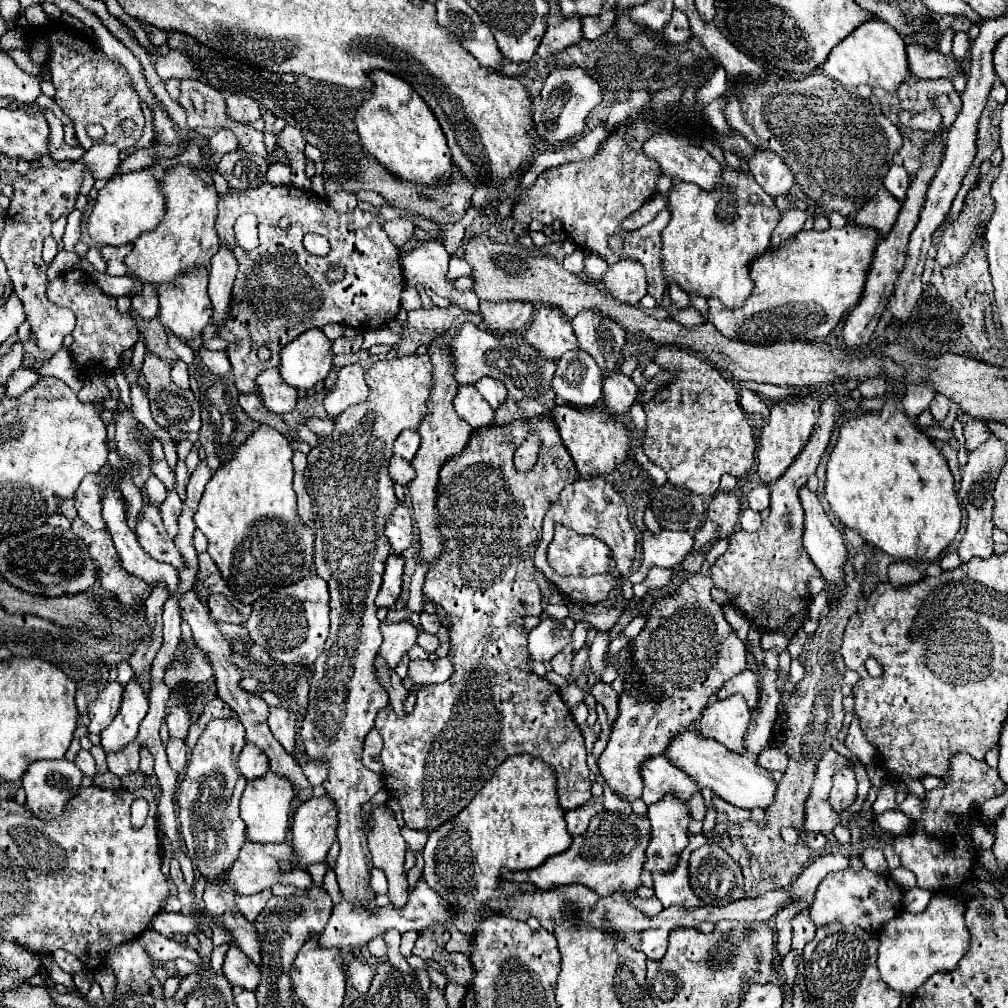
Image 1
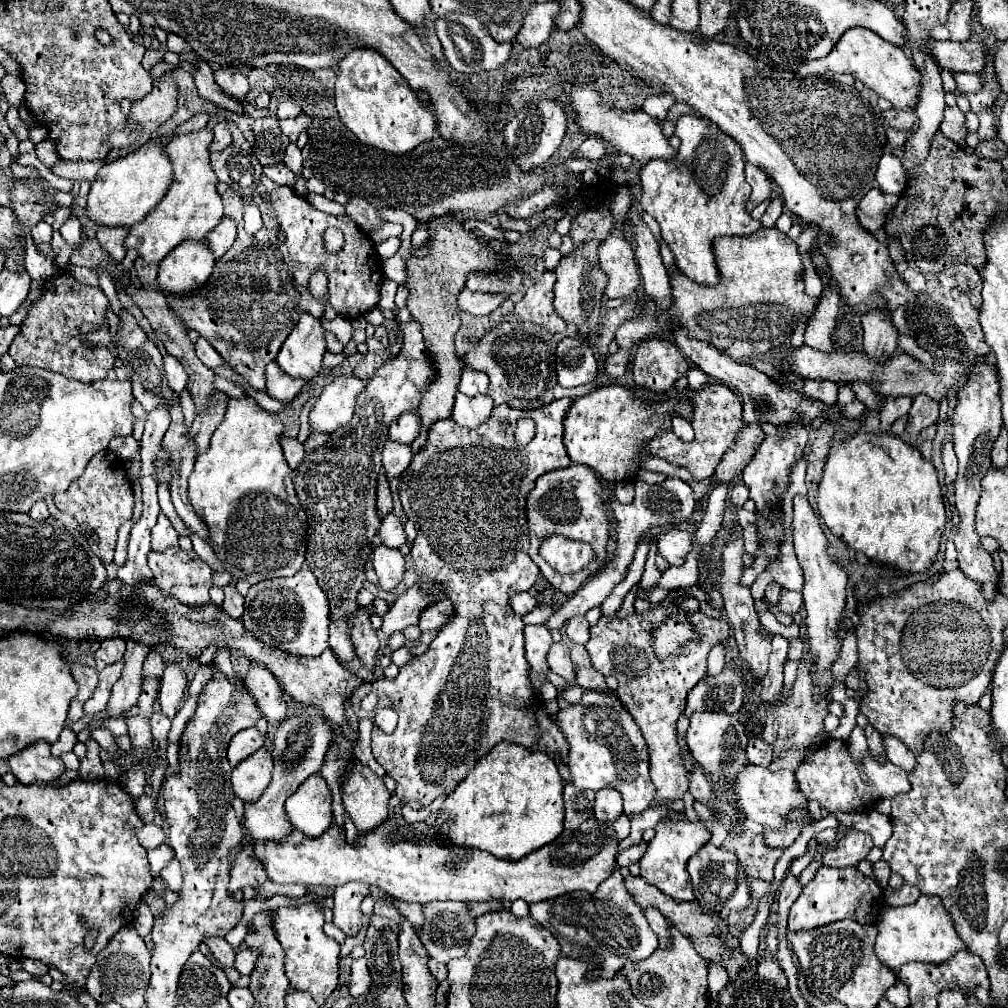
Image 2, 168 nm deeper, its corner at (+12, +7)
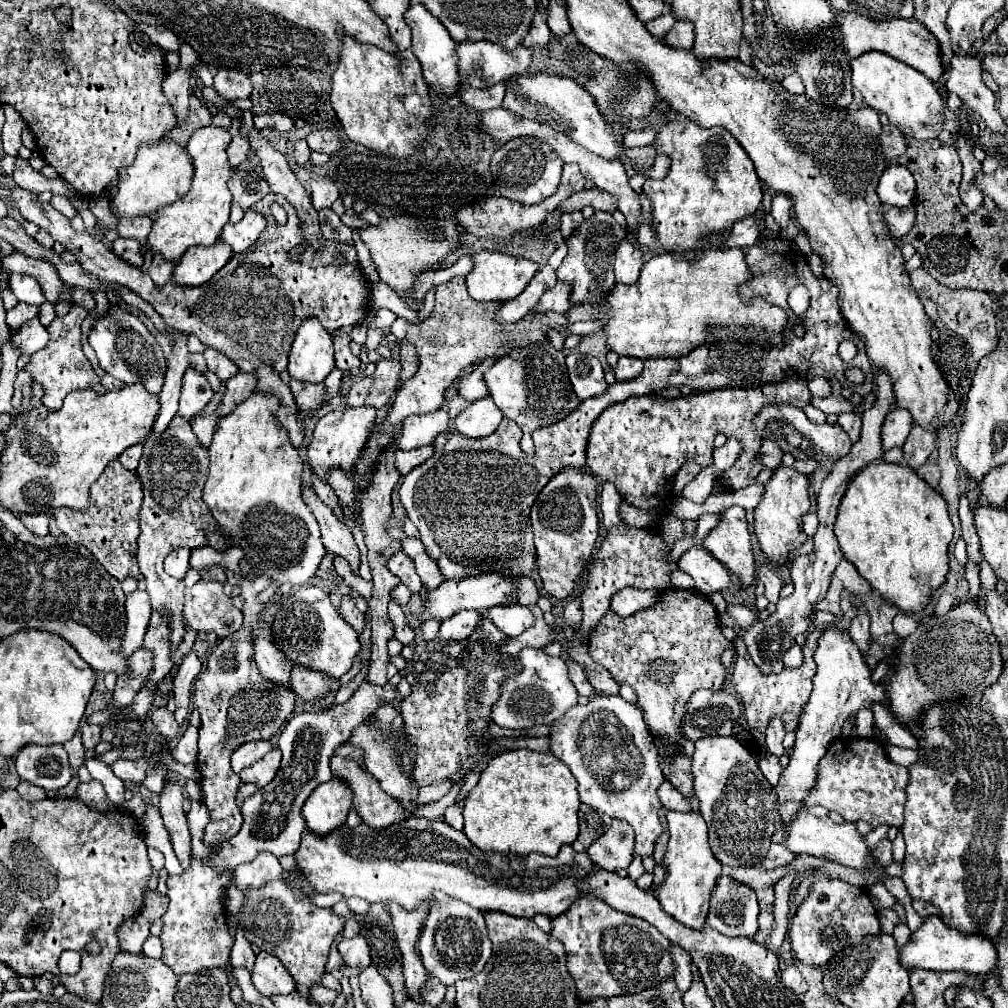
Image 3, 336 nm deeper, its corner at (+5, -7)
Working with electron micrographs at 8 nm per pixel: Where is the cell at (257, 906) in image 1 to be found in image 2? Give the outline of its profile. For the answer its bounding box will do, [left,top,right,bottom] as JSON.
[229,846,267,896]

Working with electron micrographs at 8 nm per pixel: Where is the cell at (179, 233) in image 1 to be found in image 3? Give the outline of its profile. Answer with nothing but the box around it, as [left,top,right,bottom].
[148,126,234,262]

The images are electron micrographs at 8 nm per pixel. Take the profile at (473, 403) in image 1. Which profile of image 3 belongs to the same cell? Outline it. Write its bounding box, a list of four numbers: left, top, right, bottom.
[454,396,502,438]

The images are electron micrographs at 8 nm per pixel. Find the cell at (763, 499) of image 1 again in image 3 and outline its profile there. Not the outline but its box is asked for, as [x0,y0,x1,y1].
[702,508,756,590]

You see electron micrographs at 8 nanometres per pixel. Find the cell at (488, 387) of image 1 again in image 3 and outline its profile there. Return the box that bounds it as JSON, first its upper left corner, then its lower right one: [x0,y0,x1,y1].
[458,368,488,402]

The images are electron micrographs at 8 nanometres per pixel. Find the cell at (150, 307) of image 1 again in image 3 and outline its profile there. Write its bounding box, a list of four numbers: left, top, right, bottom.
[150,254,174,284]

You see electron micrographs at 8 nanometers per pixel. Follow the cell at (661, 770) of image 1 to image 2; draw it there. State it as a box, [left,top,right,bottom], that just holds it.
[555,690,651,816]

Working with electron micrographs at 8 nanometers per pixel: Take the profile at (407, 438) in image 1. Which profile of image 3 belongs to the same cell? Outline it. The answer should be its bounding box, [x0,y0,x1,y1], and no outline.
[398,410,448,450]

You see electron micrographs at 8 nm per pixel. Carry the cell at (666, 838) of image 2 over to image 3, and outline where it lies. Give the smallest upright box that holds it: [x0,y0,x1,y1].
[654,810,722,930]

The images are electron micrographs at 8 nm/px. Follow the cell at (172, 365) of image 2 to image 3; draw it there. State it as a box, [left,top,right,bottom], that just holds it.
[178,368,214,420]

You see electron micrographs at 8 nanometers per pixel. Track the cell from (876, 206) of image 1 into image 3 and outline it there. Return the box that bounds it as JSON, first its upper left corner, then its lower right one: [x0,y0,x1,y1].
[884,206,914,238]

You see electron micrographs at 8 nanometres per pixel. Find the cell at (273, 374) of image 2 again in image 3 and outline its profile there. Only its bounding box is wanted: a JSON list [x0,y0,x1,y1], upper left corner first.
[280,370,326,412]

